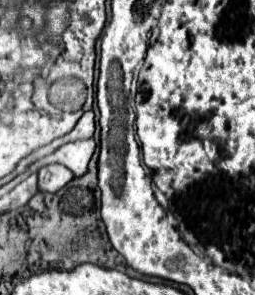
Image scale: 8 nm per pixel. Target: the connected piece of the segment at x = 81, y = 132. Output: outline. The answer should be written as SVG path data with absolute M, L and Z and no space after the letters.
M85 112L85 114L81 116L81 120L75 124L75 128L73 128L71 132L67 132L63 138L57 138L55 142L43 146L43 150L33 150L33 152L23 160L23 172L27 170L27 166L29 166L31 162L35 162L35 158L31 158L31 156L35 156L35 154L49 154L49 152L53 152L55 148L59 148L59 146L63 146L63 144L67 144L67 142L79 140L79 138L91 138L91 136L93 136L93 130L95 130L93 112Z

